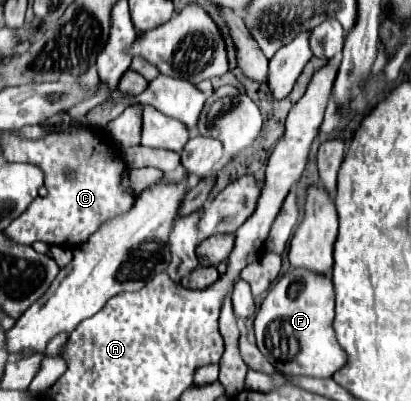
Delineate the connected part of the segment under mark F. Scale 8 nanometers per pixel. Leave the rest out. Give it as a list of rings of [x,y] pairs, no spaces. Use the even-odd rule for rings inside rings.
[[[290,269],[290,273],[280,277],[278,283],[270,289],[270,293],[266,295],[266,299],[262,301],[262,305],[256,313],[254,329],[256,329],[258,349],[276,367],[276,371],[280,371],[282,375],[328,379],[346,361],[346,353],[336,343],[332,319],[334,319],[334,287],[332,287],[332,281],[326,275],[310,273],[304,269]]]

